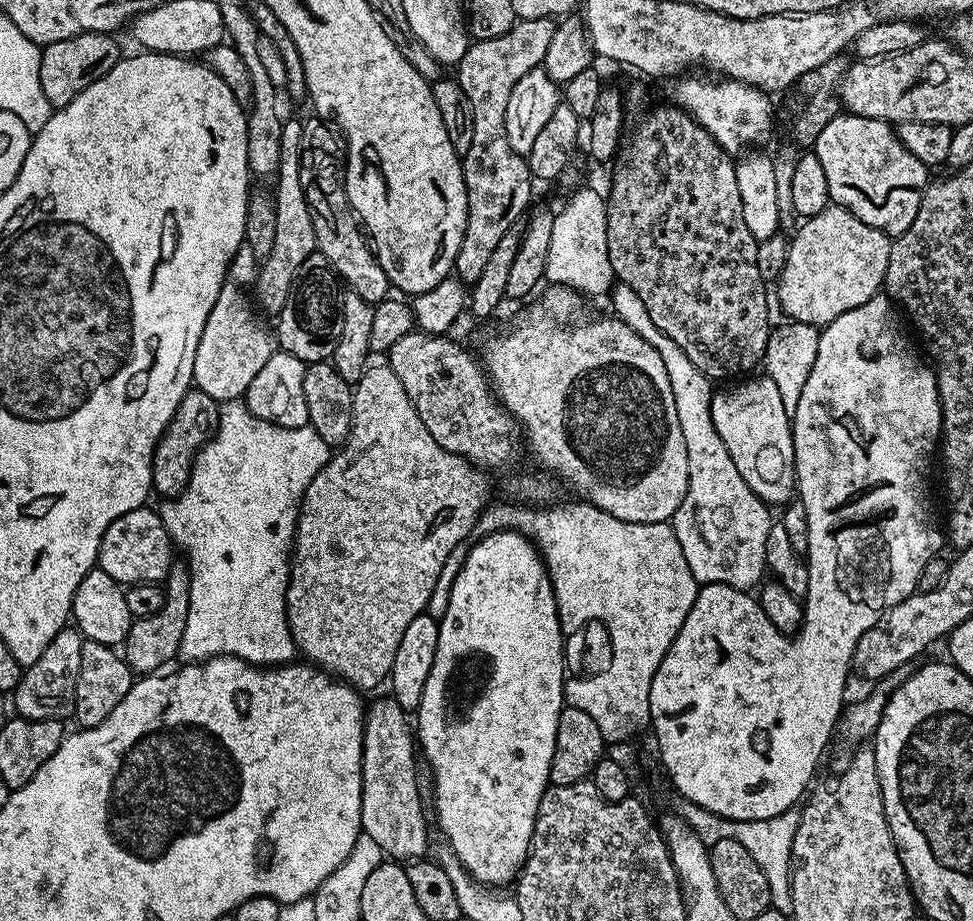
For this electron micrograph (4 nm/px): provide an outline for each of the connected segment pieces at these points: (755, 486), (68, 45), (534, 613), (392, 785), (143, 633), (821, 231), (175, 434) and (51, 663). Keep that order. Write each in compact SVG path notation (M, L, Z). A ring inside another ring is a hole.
M766 374L755 376L733 383L728 386L733 388L725 392L713 391L712 417L718 436L726 442L726 450L730 450L734 466L738 466L738 474L746 478L746 486L765 504L784 506L793 499L796 488L792 422L786 406L782 406L782 394L778 394L774 378Z
M82 32L70 38L62 38L62 42L43 45L40 54L40 77L42 78L42 94L52 104L53 109L65 108L94 82L98 82L122 58L120 44L115 35L106 32Z
M497 530L487 533L468 549L464 566L452 583L450 598L443 616L439 617L440 633L438 650L434 654L434 666L430 678L426 678L426 690L422 690L422 702L418 709L418 748L432 767L432 780L436 783L436 820L452 847L455 859L468 872L477 884L485 886L511 885L524 867L528 847L532 845L534 822L538 814L540 800L549 787L548 775L554 758L554 742L558 730L560 712L566 706L564 698L564 638L560 630L560 615L556 609L556 596L552 593L552 583L548 577L543 559L538 555L536 545L521 532Z
M384 694L377 698L373 704L369 703L366 708L366 715L364 717L364 753L362 754L362 814L360 815L360 826L362 832L374 838L378 842L383 855L391 858L396 862L411 862L417 858L423 857L424 852L428 848L428 824L424 821L424 804L420 801L420 784L416 781L416 756L418 760L418 748L414 743L414 728L408 725L410 720L409 713L402 710L402 706L398 706L396 699L390 694Z
M184 566L173 567L168 573L164 588L164 605L158 614L150 614L150 618L133 619L128 637L122 645L122 655L128 667L136 674L156 674L163 664L168 664L179 657L182 646L182 634L186 634L186 614L188 613L188 569Z
M829 206L807 217L791 237L785 268L774 288L785 317L798 324L823 326L834 322L838 314L862 306L881 291L891 249L887 234L866 226L845 208Z
M195 386L188 389L182 402L178 402L178 410L174 410L174 418L170 418L152 455L152 487L155 495L160 495L160 498L175 498L183 492L192 473L193 460L208 443L220 420L220 409L221 405L217 400Z
M66 626L54 634L54 642L38 662L27 665L20 677L20 685L14 693L14 708L26 720L58 720L61 722L74 717L74 694L78 686L78 674L82 666L84 637L75 627ZM16 699L16 700L15 700ZM67 718L67 719L66 719Z

